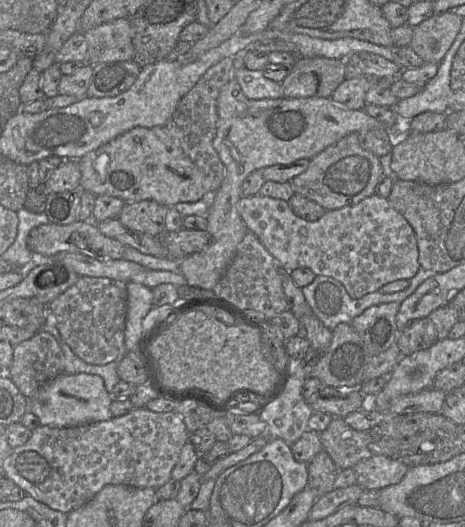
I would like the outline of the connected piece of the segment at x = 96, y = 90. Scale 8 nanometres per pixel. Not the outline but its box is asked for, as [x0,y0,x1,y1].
[86,61,141,97]

